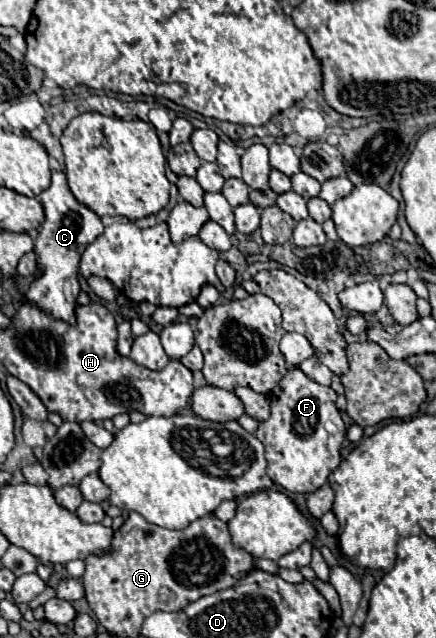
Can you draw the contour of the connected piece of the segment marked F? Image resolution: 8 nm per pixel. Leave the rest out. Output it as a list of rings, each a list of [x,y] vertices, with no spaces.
[[[291,368],[277,388],[271,390],[271,416],[259,424],[255,436],[265,446],[269,478],[287,492],[311,494],[321,488],[339,466],[345,424],[335,408],[335,398],[337,394],[333,388],[309,380],[297,368]]]

